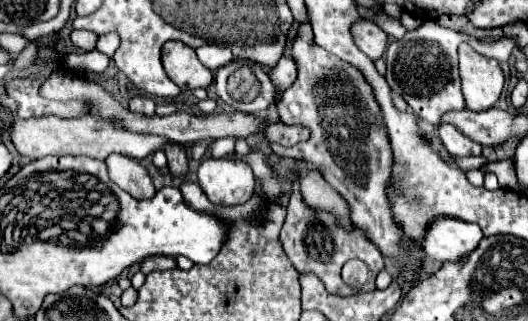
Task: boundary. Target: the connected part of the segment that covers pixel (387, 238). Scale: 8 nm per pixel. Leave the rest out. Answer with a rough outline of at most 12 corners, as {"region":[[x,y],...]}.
{"region":[[301,23],[273,153],[315,165],[353,225],[415,285],[425,253],[389,205],[393,151],[357,67]]}

